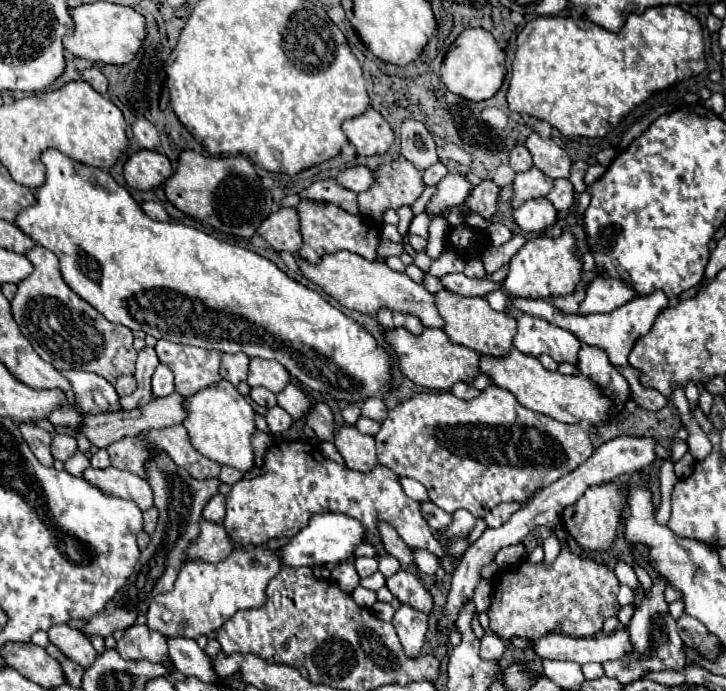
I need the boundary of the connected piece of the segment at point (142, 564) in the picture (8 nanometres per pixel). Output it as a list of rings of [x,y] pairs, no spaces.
[[[168,455],[154,457],[154,463],[150,463],[148,483],[154,491],[154,505],[160,511],[156,531],[152,535],[150,545],[142,551],[140,561],[130,579],[126,581],[126,585],[106,603],[106,607],[100,613],[86,619],[86,623],[80,627],[80,633],[88,639],[92,637],[104,639],[108,635],[114,635],[114,631],[128,629],[136,621],[136,617],[146,611],[154,595],[170,591],[174,579],[178,577],[178,555],[182,555],[182,543],[186,543],[190,535],[198,535],[198,521],[202,517],[202,509],[208,503],[208,499],[218,493],[218,487],[222,485],[220,479],[204,479],[204,481],[192,479]]]

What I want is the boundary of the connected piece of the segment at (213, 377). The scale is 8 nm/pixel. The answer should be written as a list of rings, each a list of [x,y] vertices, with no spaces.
[[[160,339],[154,349],[160,363],[174,373],[174,387],[184,397],[190,397],[222,379],[218,373],[218,351],[178,345],[166,339]]]

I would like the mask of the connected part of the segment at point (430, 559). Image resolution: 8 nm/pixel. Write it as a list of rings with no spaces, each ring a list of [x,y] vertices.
[[[412,551],[414,553],[414,561],[416,561],[416,567],[426,573],[426,575],[434,575],[436,569],[438,569],[438,557],[430,555],[428,551]]]

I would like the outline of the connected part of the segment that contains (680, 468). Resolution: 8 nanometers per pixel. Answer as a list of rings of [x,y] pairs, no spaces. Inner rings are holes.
[[[686,451],[686,455],[674,465],[674,471],[676,471],[678,479],[684,479],[686,475],[690,475],[692,469],[694,469],[694,457],[690,455],[690,451]]]

